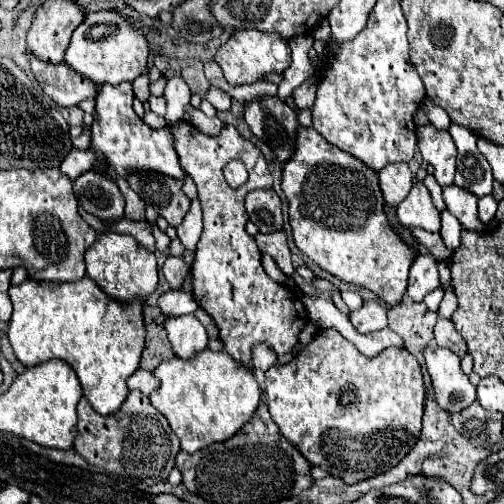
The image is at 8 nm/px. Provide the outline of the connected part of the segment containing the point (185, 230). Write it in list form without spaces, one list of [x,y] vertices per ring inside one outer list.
[[[198,198],[192,200],[190,210],[184,216],[184,222],[176,228],[176,234],[178,234],[178,240],[182,242],[182,246],[188,252],[194,252],[194,248],[200,240],[200,234],[202,234],[202,210],[200,210]]]

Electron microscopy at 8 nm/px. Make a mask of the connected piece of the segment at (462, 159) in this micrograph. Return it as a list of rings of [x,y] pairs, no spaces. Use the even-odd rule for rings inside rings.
[[[452,124],[448,132],[458,148],[456,184],[460,188],[468,188],[478,198],[490,194],[492,192],[492,168],[476,146],[478,136],[472,130],[458,126],[458,124]]]

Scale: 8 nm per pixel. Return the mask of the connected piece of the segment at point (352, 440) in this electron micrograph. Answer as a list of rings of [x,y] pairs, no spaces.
[[[320,330],[312,342],[288,364],[276,364],[266,370],[264,392],[274,424],[300,448],[312,462],[328,470],[346,484],[386,472],[396,466],[416,444],[422,430],[426,386],[418,360],[406,348],[386,348],[374,358],[366,358],[336,330]]]

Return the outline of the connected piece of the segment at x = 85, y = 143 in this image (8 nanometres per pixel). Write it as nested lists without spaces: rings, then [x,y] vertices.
[[[84,126],[80,136],[78,136],[78,138],[74,138],[74,140],[72,140],[72,144],[74,144],[74,148],[80,148],[80,150],[90,148],[90,144],[92,144],[91,128]]]

